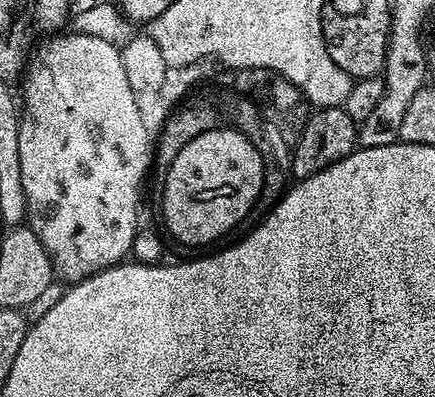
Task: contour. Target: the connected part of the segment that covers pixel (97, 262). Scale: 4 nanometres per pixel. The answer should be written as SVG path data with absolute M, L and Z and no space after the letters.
M54 33L47 43L39 42L33 48L21 76L22 95L20 91L20 181L24 181L24 197L26 198L26 219L28 226L43 243L48 257L51 259L53 274L60 280L67 279L67 284L79 283L81 279L92 277L109 267L115 267L131 254L134 236L140 230L138 223L138 190L142 187L142 178L147 178L152 167L152 131L146 126L142 114L136 109L136 101L132 89L128 85L128 73L122 64L121 50L115 44L108 43L100 37L88 37L77 33Z

